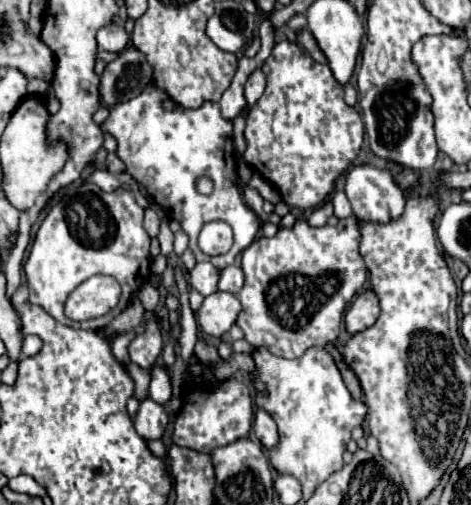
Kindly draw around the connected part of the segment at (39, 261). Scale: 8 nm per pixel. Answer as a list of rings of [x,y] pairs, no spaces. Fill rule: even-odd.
[[[93,183],[73,187],[63,197],[63,201],[59,201],[49,211],[31,245],[29,259],[23,267],[27,275],[29,301],[43,307],[59,323],[73,329],[103,329],[139,291],[141,278],[150,277],[150,242],[150,236],[143,229],[143,207],[137,205],[129,189],[119,187],[113,193],[105,193]],[[97,273],[111,275],[121,285],[121,299],[117,307],[103,315],[103,319],[91,319],[87,323],[75,323],[67,319],[63,313],[67,295],[79,283]]]

